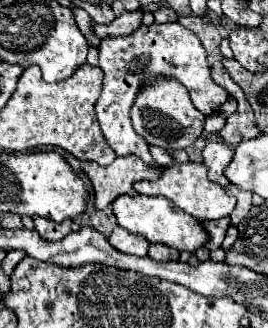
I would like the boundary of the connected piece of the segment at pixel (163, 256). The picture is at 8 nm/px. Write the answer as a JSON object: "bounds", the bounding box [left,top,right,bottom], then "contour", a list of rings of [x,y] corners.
{"bounds":[148,245,178,261],"contour":[[[150,245],[148,257],[154,261],[178,261],[178,251],[166,247],[166,245]]]}

